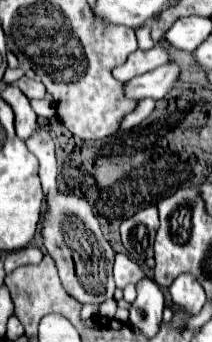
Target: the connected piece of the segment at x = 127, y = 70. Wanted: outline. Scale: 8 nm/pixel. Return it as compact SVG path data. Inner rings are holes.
M156 45L156 47L152 47L150 51L144 51L144 53L138 49L120 67L114 67L112 75L118 81L126 83L128 79L138 77L138 75L150 71L152 67L158 67L158 65L164 65L164 63L168 63L168 53L162 49L162 45Z

